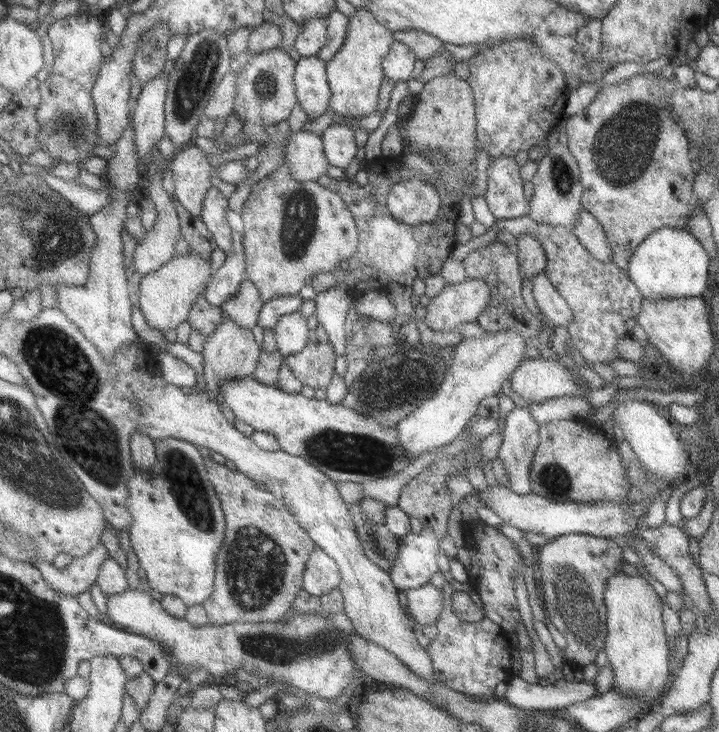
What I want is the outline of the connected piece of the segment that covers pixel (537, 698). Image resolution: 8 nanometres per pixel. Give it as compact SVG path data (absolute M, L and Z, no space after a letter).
M516 674L508 679L506 687L501 699L507 704L526 712L540 711L551 714L573 703L587 701L598 694L591 680L567 682L555 679L548 685L541 686L538 683L529 684Z

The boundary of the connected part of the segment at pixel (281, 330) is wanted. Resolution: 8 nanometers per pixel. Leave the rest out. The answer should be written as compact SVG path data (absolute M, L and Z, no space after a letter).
M300 311L285 314L285 317L277 322L273 332L277 349L285 357L299 354L311 342L307 318Z

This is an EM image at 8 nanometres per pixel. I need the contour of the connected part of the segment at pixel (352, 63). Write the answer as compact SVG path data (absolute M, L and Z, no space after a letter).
M357 9L350 17L348 33L343 47L327 63L328 81L332 90L330 108L337 115L360 119L377 112L381 84L385 80L383 61L395 42L394 31L380 23L370 10Z

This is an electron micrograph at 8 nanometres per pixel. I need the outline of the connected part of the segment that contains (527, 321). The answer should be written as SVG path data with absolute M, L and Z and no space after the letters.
M501 242L491 243L489 246L467 252L467 255L462 260L462 266L466 279L482 281L491 290L489 305L474 321L477 326L488 333L495 333L501 330L518 331L524 339L524 343L534 343L541 326L543 326L542 330L547 326L539 319L539 314L534 316L530 314L522 302L520 289L523 275L521 270L519 270L517 255L509 252Z

